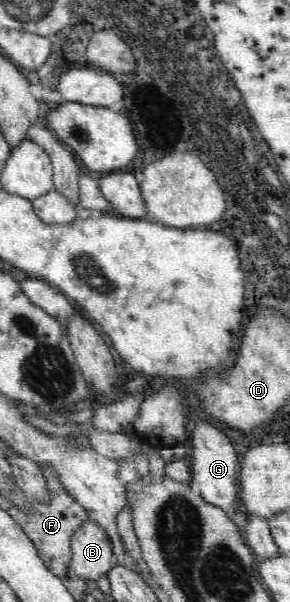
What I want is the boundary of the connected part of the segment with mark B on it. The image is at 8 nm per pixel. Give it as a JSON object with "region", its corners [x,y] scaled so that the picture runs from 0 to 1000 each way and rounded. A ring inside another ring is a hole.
{"region":[[[300,859],[245,894],[238,944],[286,962],[334,963],[393,939],[383,889],[341,865]]]}

